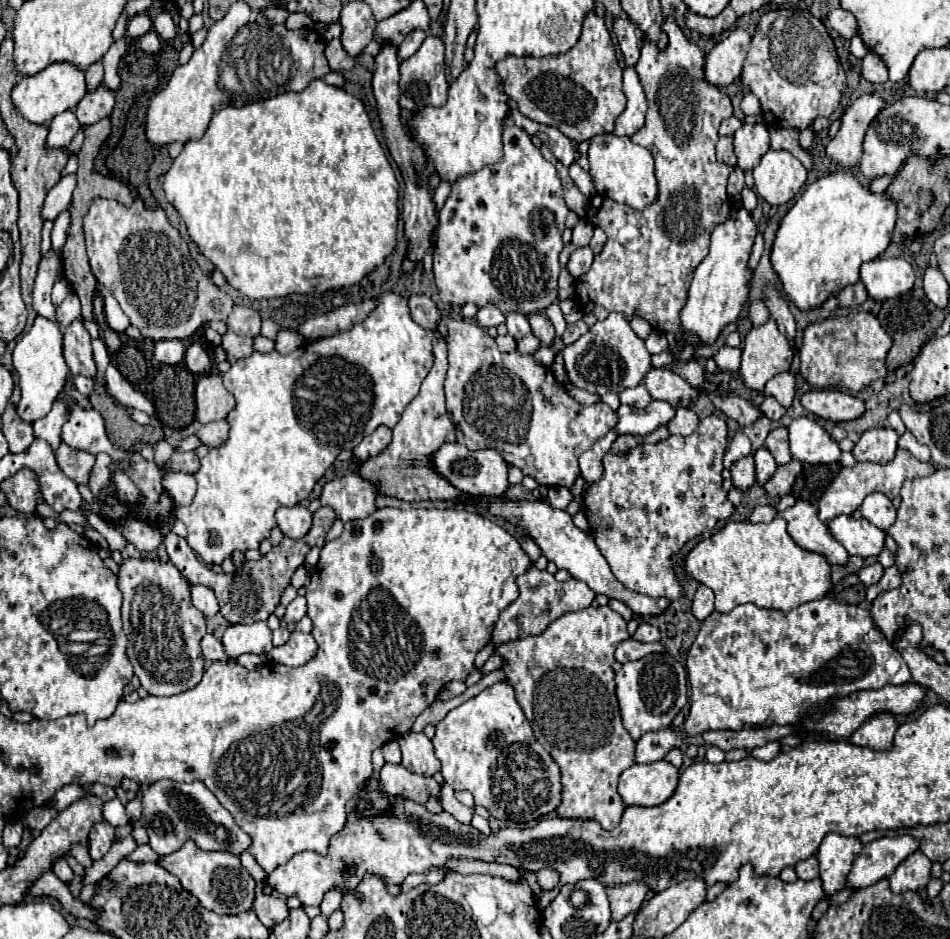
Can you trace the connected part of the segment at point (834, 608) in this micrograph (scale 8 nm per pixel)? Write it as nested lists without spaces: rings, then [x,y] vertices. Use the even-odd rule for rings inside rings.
[[[821,597],[809,603],[801,603],[789,611],[759,609],[755,605],[737,605],[731,613],[711,613],[693,641],[687,655],[687,677],[691,687],[690,709],[681,733],[669,727],[657,733],[645,733],[637,741],[635,761],[653,763],[663,755],[679,747],[683,735],[697,735],[709,729],[751,729],[771,725],[797,725],[803,717],[821,719],[829,709],[831,701],[847,697],[861,689],[879,689],[881,685],[903,685],[911,681],[911,673],[901,653],[887,641],[887,637],[875,625],[869,609],[859,605],[837,603],[831,597]]]

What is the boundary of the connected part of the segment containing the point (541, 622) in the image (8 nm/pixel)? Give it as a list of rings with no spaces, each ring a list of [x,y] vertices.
[[[531,567],[527,573],[523,573],[517,579],[517,585],[519,585],[519,591],[521,591],[517,601],[513,601],[499,615],[499,621],[497,621],[497,625],[493,629],[491,639],[495,641],[495,645],[501,645],[501,643],[511,641],[511,639],[521,639],[521,637],[527,637],[527,635],[543,633],[551,621],[559,619],[565,613],[581,611],[581,609],[589,607],[593,603],[593,599],[595,599],[595,593],[583,581],[569,579],[565,583],[559,583],[551,573],[539,571],[535,567]]]

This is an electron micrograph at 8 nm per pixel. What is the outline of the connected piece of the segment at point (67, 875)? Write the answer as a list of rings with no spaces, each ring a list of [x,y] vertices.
[[[61,859],[61,861],[57,861],[57,863],[55,863],[53,873],[55,873],[61,881],[65,881],[65,883],[71,883],[71,881],[73,881],[73,871],[71,871],[71,867],[67,865],[67,861],[65,861],[65,859]]]

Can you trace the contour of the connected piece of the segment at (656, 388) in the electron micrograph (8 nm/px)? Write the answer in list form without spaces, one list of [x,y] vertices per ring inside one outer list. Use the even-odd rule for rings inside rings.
[[[649,369],[643,379],[645,389],[649,391],[651,399],[669,401],[677,407],[689,407],[697,399],[697,389],[693,389],[683,377],[669,369]]]

